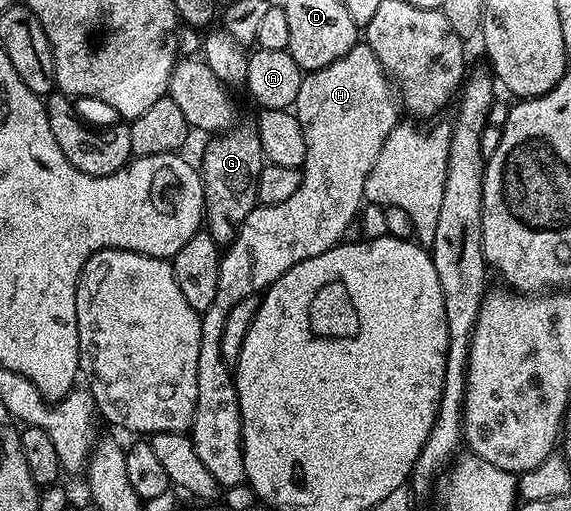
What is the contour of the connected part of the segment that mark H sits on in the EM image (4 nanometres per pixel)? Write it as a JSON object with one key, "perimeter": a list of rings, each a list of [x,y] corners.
{"perimeter":[[[364,43],[353,45],[351,51],[343,55],[343,59],[335,59],[335,63],[327,67],[306,72],[301,78],[295,114],[306,140],[306,161],[300,167],[299,188],[283,203],[258,204],[257,208],[251,211],[251,215],[243,219],[243,223],[237,228],[235,239],[221,254],[219,287],[215,287],[215,303],[211,303],[211,307],[207,307],[207,311],[201,314],[197,402],[191,436],[199,459],[206,464],[207,471],[211,472],[218,486],[228,489],[245,481],[237,383],[234,370],[230,362],[223,359],[221,350],[223,323],[227,323],[227,315],[231,307],[239,303],[239,299],[264,294],[273,281],[279,279],[279,275],[291,271],[295,263],[303,263],[303,259],[323,255],[323,251],[338,244],[346,236],[344,233],[349,224],[352,221],[354,224],[358,220],[363,208],[367,175],[371,175],[371,167],[375,167],[375,159],[379,159],[379,151],[383,151],[387,135],[391,135],[393,128],[399,124],[397,109],[399,113],[399,101],[395,96],[391,79],[379,63],[373,48]]]}

